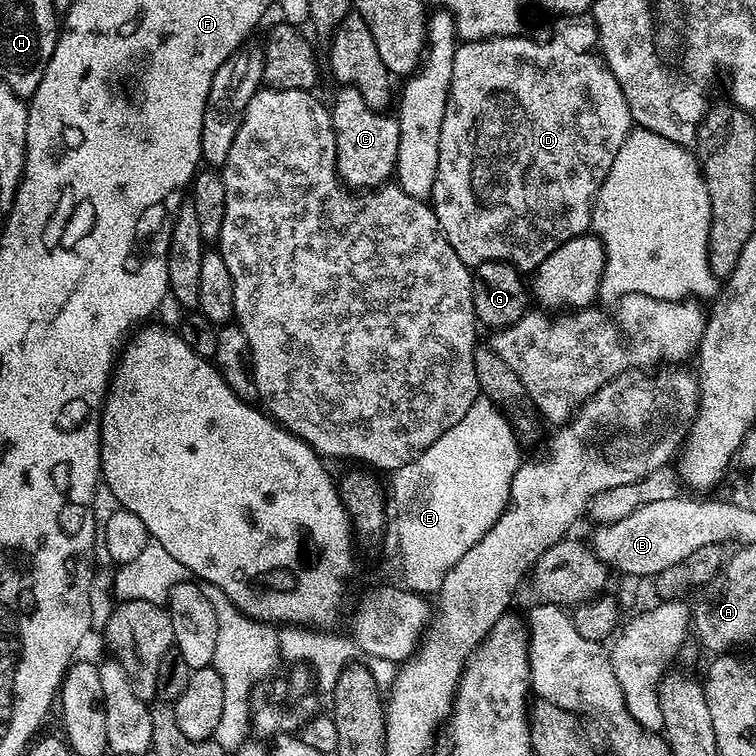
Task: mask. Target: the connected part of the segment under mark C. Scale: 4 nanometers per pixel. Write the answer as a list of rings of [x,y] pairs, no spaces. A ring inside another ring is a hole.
[[[341,87],[336,105],[331,105],[332,128],[336,131],[336,175],[349,189],[372,190],[383,185],[388,168],[395,168],[392,153],[398,150],[399,122],[387,111],[376,111],[363,101],[362,94],[353,87]]]

